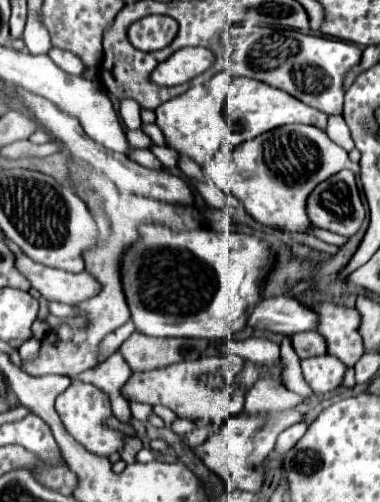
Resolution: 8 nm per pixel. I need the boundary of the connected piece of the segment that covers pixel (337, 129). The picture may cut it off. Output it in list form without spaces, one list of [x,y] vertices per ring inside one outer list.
[[[340,115],[328,119],[326,135],[330,135],[330,137],[336,141],[336,145],[340,145],[340,147],[346,149],[346,151],[352,151],[352,149],[354,149],[354,141],[352,141],[352,137],[350,137],[350,129],[348,129],[346,121],[344,121]]]

